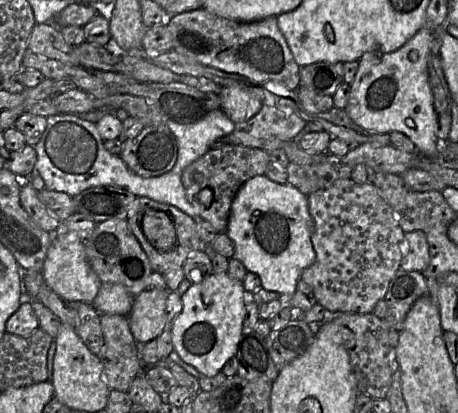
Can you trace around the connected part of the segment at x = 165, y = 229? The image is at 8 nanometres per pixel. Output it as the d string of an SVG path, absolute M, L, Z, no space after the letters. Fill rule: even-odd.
M147 210L143 218L142 231L146 239L157 250L169 250L175 242L175 227L165 212Z

